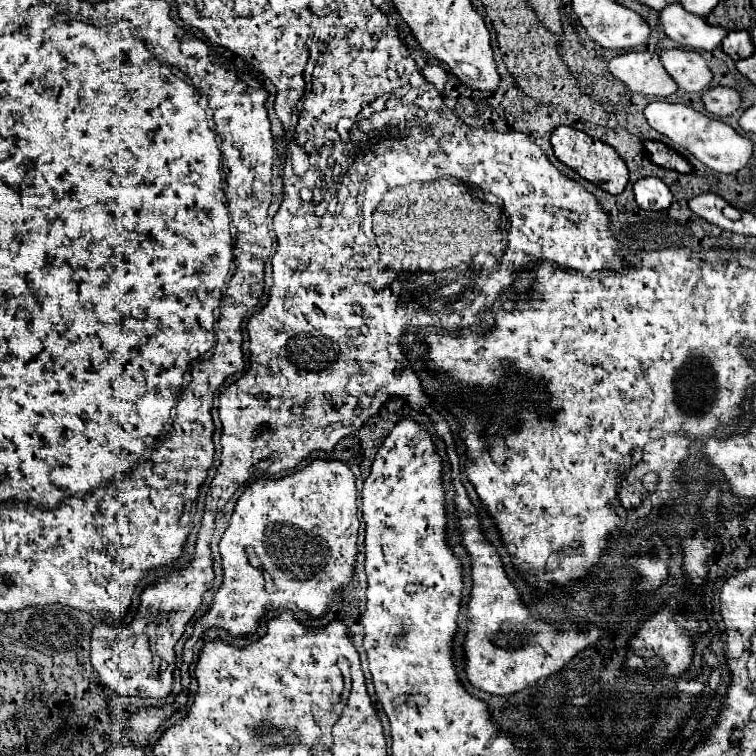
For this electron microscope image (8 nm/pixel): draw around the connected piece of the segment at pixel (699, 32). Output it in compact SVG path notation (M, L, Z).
M678 2L666 6L660 12L660 24L670 40L694 50L710 52L720 46L722 38L726 36L726 30L718 26L708 26L704 18L686 12Z

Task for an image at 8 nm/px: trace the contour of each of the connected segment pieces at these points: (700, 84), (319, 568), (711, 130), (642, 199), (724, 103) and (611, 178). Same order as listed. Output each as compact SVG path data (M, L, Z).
M672 48L660 54L660 60L672 80L684 92L702 92L710 86L712 72L706 66L706 60L698 52Z
M312 460L308 466L300 468L298 472L294 474L288 474L288 476L282 476L282 478L266 478L266 480L256 480L254 484L250 484L244 494L238 498L236 502L236 510L232 514L232 520L230 520L230 526L228 530L224 532L222 540L220 540L220 554L222 554L222 570L224 570L224 582L220 586L220 590L214 594L214 602L212 602L212 608L206 616L202 616L193 627L193 633L184 645L182 660L183 664L180 670L181 683L184 686L186 694L189 694L189 678L190 678L190 664L193 661L193 647L198 642L204 638L204 632L210 630L210 628L222 628L226 630L230 636L234 638L244 638L244 636L252 636L258 632L260 628L260 622L266 618L268 612L276 612L278 608L282 606L296 606L300 608L302 612L308 614L310 620L322 620L328 610L330 610L330 604L334 602L334 594L336 590L346 590L348 584L352 582L352 574L354 574L354 566L356 566L356 554L358 554L358 534L360 528L360 520L357 516L357 489L355 484L355 476L352 474L352 470L340 462L340 460Z
M656 100L644 108L644 118L658 134L670 138L674 144L686 148L692 156L696 156L702 164L718 174L732 174L746 166L752 156L752 140L732 130L726 122L716 120L708 114L700 114L684 104L668 104L664 100Z
M640 178L632 192L642 210L666 210L672 202L672 192L660 178Z
M714 86L702 94L702 102L708 114L724 118L740 108L740 94L726 86Z
M558 126L554 132L552 132L552 138L550 138L550 144L552 144L552 150L554 150L554 156L566 164L568 168L572 168L574 172L578 172L584 180L596 184L598 188L602 188L604 192L608 194L620 194L626 184L628 184L628 168L624 164L624 160L616 154L616 150L612 150L612 146L600 142L600 140L594 140L590 138L588 134L572 128L572 126Z

